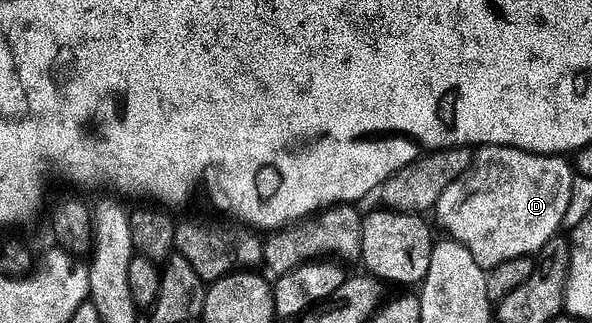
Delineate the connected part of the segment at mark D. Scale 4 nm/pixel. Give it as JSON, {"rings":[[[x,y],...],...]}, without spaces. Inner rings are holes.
{"rings":[[[498,146],[481,147],[476,151],[470,175],[462,178],[456,186],[451,186],[440,202],[449,209],[455,209],[459,203],[468,203],[468,235],[472,235],[472,243],[464,246],[469,251],[480,251],[480,259],[500,259],[500,262],[506,263],[537,256],[550,240],[557,238],[570,206],[575,178],[573,164],[566,161],[544,160]],[[484,251],[500,251],[500,255],[484,255]]]}

